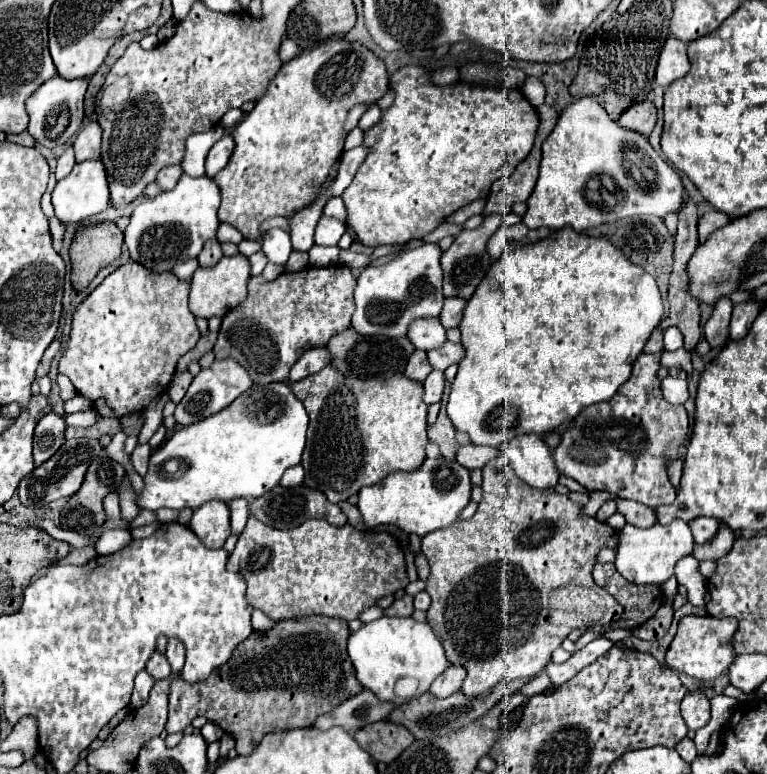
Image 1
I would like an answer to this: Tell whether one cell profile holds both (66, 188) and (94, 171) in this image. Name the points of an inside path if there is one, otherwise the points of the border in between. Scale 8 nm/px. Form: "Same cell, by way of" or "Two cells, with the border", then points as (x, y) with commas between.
Same cell, by way of (82, 180)

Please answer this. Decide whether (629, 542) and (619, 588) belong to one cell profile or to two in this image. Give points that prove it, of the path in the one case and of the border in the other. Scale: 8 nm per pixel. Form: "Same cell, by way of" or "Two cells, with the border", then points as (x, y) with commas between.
Two cells, with the border (614, 562), (617, 571), (626, 580), (629, 580), (630, 582), (633, 582), (634, 584), (637, 584), (639, 586), (659, 586)

